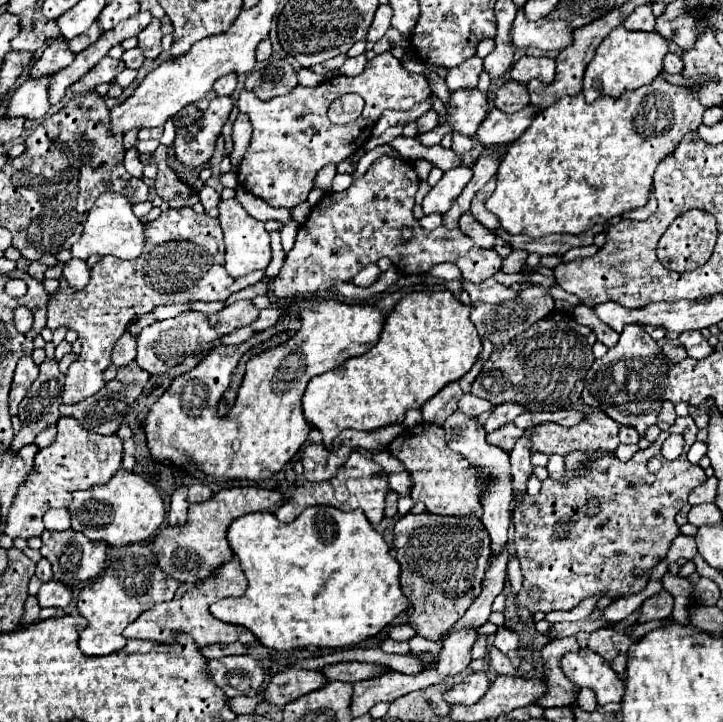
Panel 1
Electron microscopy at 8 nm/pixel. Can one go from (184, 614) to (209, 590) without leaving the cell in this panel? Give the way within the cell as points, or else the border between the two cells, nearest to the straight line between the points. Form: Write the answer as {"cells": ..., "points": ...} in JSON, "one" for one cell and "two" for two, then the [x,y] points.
{"cells":"one","points":[[198,595]]}

